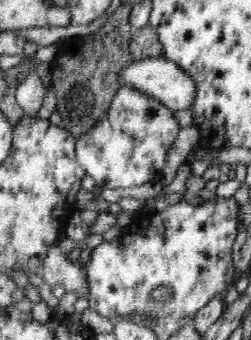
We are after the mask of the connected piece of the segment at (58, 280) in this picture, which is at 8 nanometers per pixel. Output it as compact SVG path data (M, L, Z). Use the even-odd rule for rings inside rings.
M51 246L43 260L40 274L43 281L51 287L63 286L78 298L90 296L85 267L81 267L77 261L69 263L59 246Z

